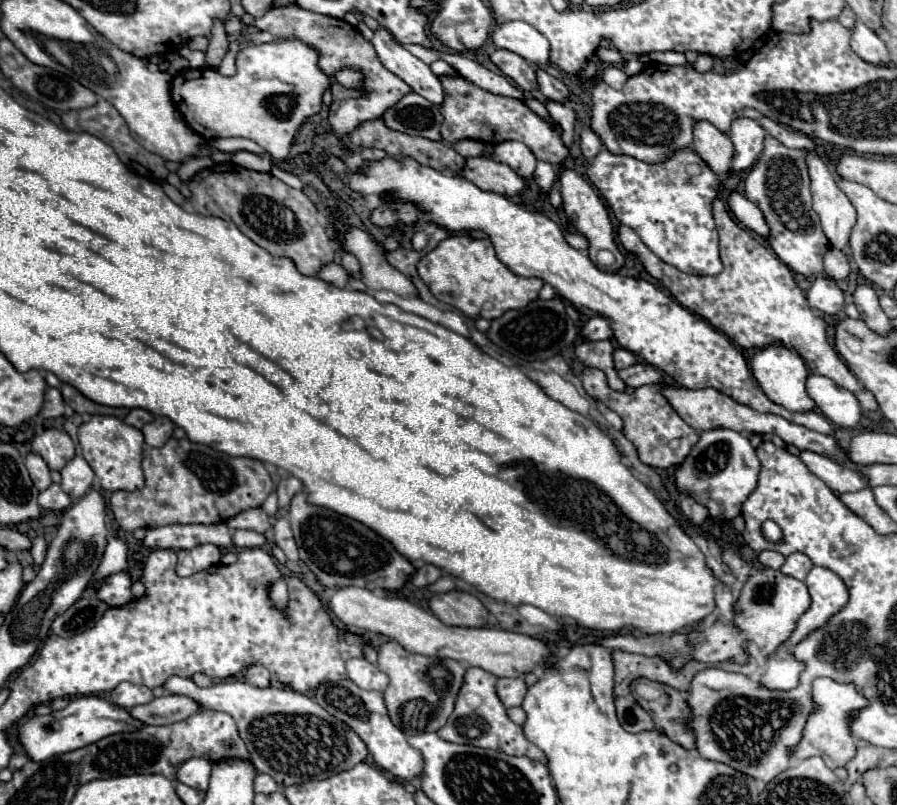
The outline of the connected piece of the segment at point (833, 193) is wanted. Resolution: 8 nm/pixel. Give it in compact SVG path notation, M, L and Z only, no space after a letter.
M807 154L807 168L811 176L813 210L821 218L821 226L831 246L845 250L855 222L855 208L849 198L837 188L831 168L815 154Z

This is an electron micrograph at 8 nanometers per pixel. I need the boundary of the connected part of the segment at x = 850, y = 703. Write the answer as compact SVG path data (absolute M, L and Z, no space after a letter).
M825 676L813 680L811 698L817 708L813 708L813 712L809 714L807 724L803 728L803 738L795 748L791 748L791 756L795 756L795 758L821 756L829 768L841 768L857 752L857 744L855 744L857 740L849 732L851 720L859 710L869 706L869 700L853 684L837 684L835 680L825 678Z

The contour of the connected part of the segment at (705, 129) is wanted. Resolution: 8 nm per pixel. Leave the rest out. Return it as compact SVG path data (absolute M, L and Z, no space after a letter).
M697 120L693 126L693 150L711 166L717 174L727 174L733 158L731 138L717 130L707 120Z

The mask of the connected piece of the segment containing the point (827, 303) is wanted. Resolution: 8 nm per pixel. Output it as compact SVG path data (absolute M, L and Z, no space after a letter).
M819 276L813 280L809 292L807 292L807 302L811 308L823 312L823 314L837 314L843 308L843 292L839 286L825 276Z

